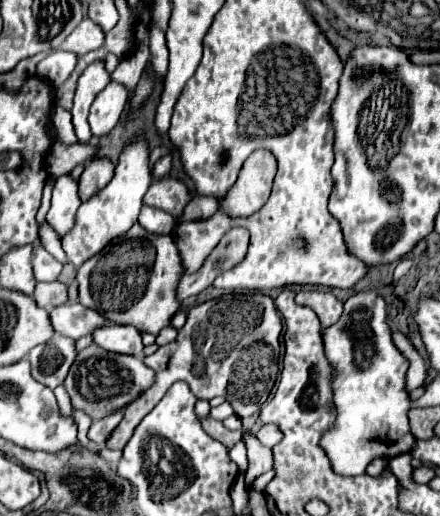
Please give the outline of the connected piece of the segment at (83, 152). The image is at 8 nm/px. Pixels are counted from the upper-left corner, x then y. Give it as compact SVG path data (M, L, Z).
M54 142L54 146L48 152L48 172L50 176L58 178L62 174L70 174L70 170L74 170L78 164L88 164L96 158L98 154L98 146L94 144L70 144L66 146L64 142Z

